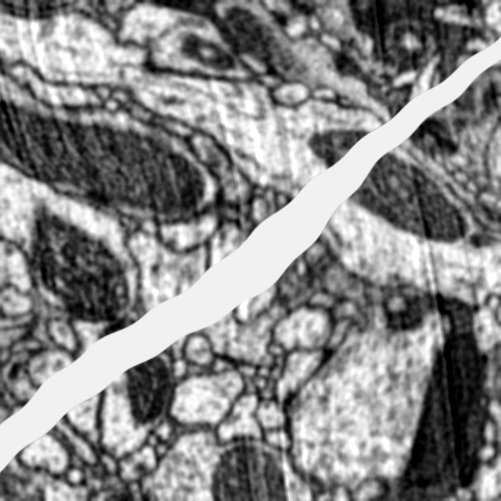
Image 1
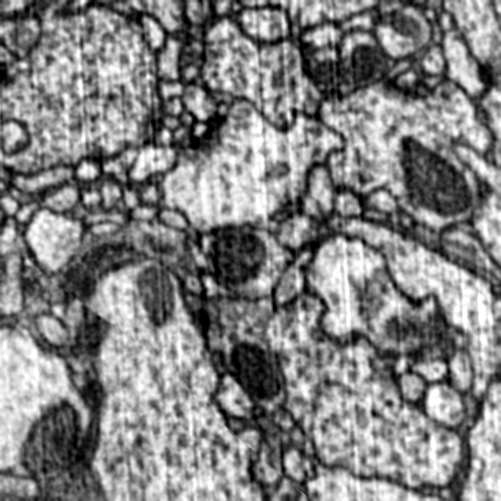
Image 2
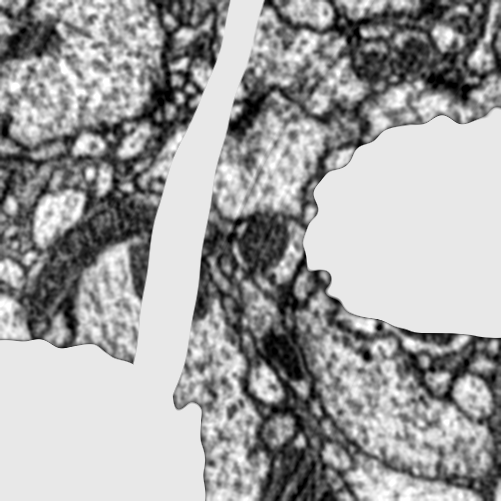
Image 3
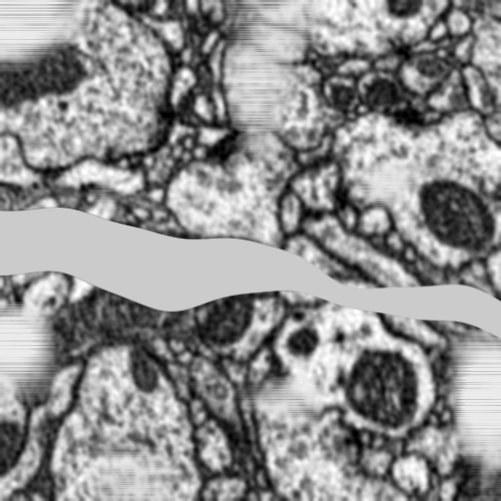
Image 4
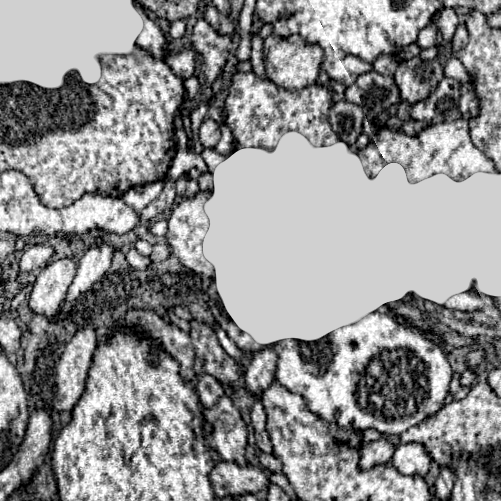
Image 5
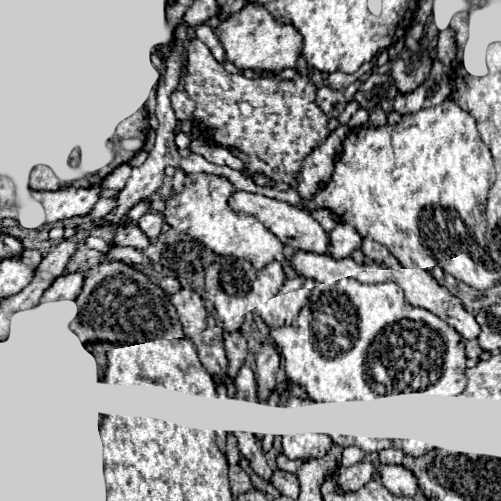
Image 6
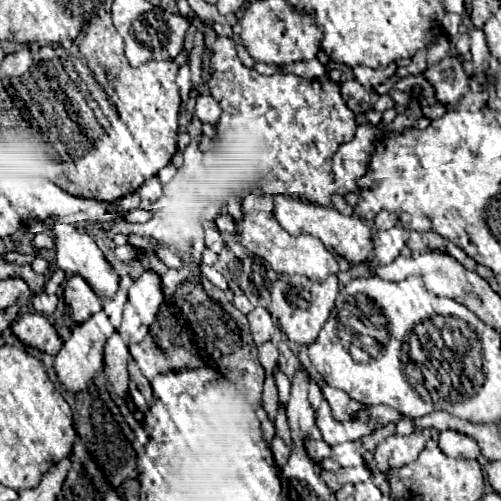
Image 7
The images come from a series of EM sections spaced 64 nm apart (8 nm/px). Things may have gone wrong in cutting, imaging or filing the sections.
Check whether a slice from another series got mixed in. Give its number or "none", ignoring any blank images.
1

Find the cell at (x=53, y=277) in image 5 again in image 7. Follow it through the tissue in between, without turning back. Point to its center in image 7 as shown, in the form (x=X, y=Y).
(x=82, y=300)

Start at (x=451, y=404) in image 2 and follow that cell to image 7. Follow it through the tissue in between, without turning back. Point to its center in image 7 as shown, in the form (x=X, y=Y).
(x=451, y=444)

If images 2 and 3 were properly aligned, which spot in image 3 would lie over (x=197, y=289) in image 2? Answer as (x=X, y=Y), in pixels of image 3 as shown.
(x=229, y=274)

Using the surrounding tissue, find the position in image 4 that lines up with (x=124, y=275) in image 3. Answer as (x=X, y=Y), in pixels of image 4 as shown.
(x=119, y=362)

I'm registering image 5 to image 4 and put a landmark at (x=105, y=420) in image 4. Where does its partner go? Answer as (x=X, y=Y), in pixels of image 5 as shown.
(x=110, y=409)

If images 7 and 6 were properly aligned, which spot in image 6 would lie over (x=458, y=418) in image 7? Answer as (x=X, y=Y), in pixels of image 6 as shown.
(x=396, y=455)

